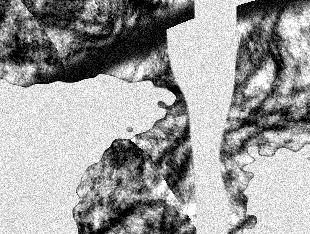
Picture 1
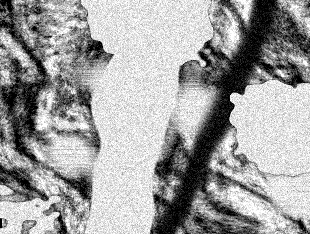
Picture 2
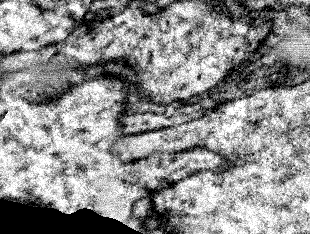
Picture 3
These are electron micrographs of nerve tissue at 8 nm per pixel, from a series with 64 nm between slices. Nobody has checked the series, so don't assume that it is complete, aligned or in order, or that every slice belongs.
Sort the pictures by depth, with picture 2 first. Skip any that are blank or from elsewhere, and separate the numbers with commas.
2, 1, 3

